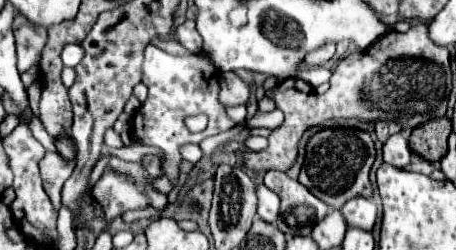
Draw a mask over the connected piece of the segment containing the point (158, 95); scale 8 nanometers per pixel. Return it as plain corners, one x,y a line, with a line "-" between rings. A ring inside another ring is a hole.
147,46
145,48
145,62
143,62
143,84
149,88
149,96
140,108
139,120
133,126
137,138
141,138
143,144
151,144
151,146
159,146
165,150
165,174
167,178
171,178
173,182
177,182
179,176
179,146
183,144
199,144
201,140
205,140
207,136
225,132
229,128
235,126
235,122
231,118
227,118
223,106
219,106
217,100
217,86
219,86
219,72
217,68
207,60
205,54
191,54
185,58
179,56
171,56
165,50
157,48
157,46
-
207,112
209,116
209,126
199,132
199,134
191,134
185,126
185,118
187,116
195,116
-
146,117
147,120
143,118

